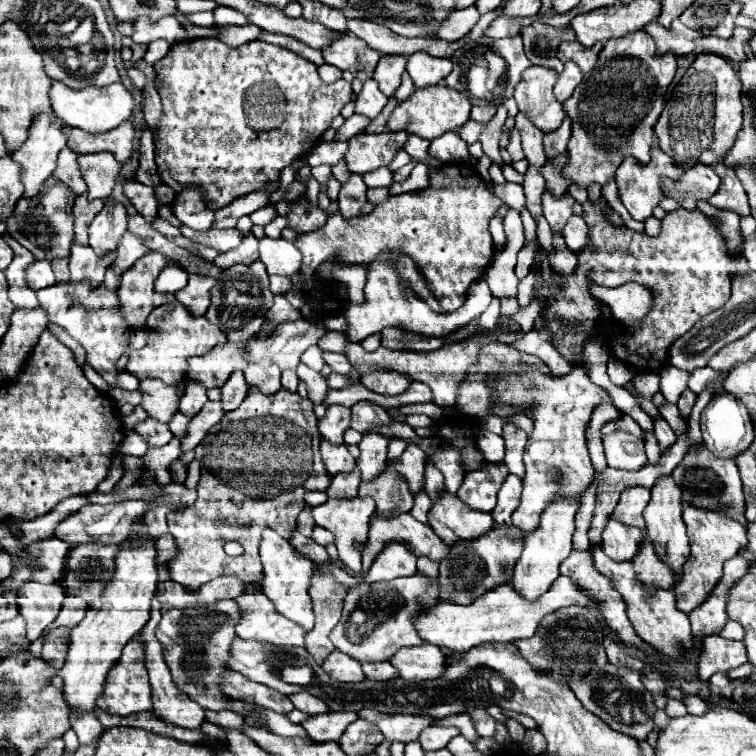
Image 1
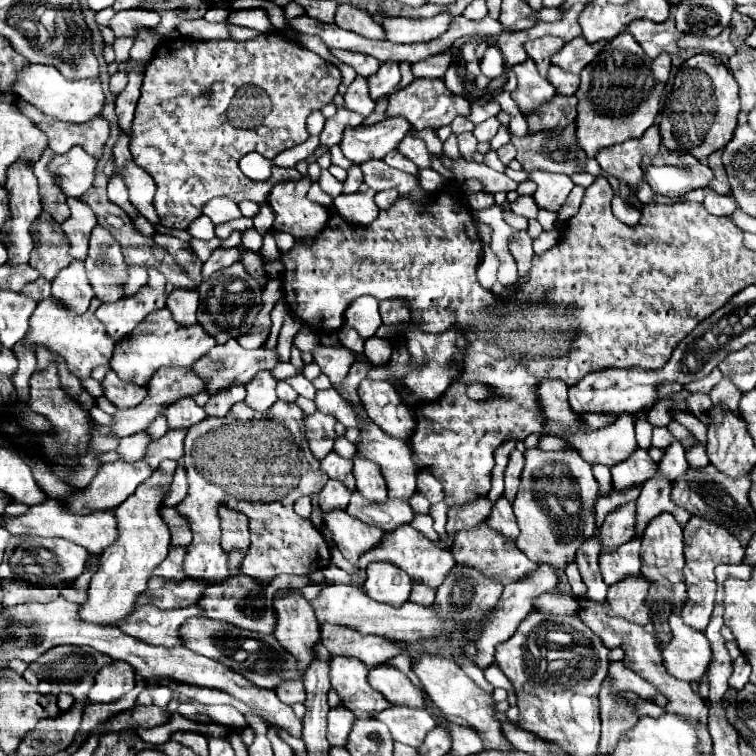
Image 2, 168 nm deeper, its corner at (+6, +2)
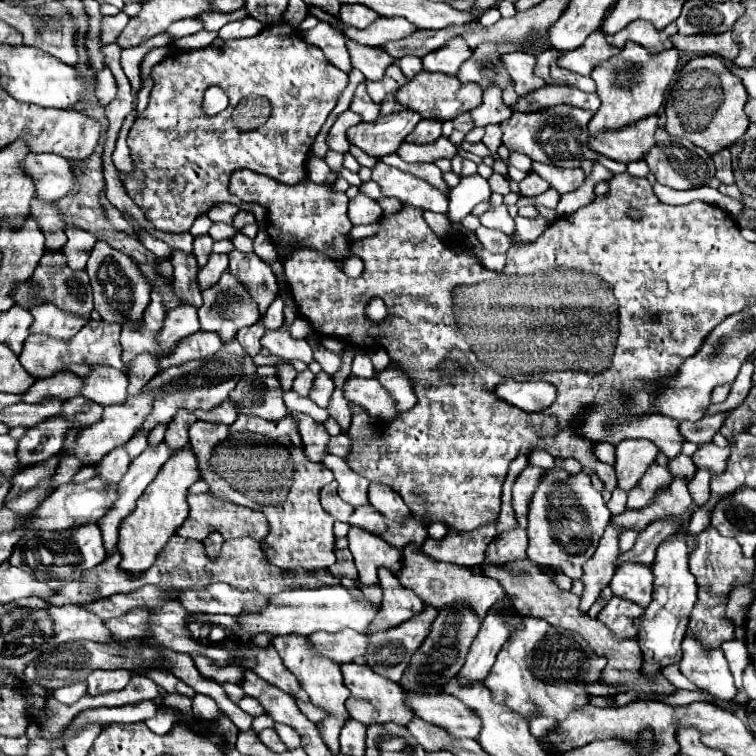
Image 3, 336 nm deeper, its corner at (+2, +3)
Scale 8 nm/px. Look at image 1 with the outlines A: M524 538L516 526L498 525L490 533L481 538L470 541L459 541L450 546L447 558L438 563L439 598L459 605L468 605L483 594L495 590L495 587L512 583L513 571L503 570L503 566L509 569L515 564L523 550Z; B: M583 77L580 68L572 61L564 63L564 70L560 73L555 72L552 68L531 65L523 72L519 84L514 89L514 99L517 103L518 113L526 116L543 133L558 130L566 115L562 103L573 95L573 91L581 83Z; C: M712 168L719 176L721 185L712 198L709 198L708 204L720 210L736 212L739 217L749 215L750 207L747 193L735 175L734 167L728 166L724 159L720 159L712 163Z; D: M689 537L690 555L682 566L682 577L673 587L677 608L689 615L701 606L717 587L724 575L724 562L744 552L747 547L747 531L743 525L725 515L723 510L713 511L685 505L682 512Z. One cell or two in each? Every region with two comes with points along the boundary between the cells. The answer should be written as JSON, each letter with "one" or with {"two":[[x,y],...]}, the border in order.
{"A":"one","B":{"two":[[559,73],[554,83],[553,94],[561,103]]},"C":"one","D":"one"}

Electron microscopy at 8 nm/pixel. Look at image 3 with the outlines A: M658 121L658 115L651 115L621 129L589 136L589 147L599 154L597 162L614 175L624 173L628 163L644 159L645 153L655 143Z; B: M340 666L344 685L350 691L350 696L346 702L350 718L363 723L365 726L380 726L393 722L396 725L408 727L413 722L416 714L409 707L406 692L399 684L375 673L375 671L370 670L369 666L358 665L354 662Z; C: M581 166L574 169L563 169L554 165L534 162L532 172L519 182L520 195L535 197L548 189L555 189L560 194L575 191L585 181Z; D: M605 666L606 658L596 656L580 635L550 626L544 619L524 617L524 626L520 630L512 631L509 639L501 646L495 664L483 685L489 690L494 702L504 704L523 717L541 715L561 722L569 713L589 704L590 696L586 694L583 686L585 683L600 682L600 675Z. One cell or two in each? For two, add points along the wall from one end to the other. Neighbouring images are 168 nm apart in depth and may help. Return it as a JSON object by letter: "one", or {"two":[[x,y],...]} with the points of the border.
{"A":{"two":[[599,154],[613,159],[626,164]]},"B":"one","C":{"two":[[532,172],[534,171],[538,174],[551,187]]},"D":"one"}

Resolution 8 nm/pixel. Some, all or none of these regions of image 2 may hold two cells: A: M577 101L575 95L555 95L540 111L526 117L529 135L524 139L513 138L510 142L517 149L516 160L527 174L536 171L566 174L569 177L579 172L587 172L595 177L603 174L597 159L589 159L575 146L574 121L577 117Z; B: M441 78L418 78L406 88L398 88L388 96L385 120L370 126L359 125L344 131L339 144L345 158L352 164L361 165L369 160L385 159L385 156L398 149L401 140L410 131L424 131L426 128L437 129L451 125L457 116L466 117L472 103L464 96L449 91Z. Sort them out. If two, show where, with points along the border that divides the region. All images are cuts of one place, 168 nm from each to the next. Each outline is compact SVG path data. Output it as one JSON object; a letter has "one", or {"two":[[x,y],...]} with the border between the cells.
{"A":{"two":[[573,122],[571,121],[565,127],[555,127],[551,130],[529,134]]},"B":{"two":[[388,117],[401,116],[410,125],[412,130]]}}

